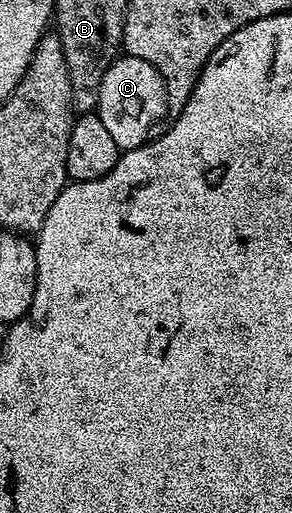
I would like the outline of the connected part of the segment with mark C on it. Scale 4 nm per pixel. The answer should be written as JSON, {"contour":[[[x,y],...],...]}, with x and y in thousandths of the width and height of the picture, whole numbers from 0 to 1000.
{"contour":[[[421,105],[397,111],[349,146],[332,183],[329,224],[346,230],[349,244],[414,296],[500,279],[521,246],[562,232],[579,214],[572,177],[548,140],[517,121],[466,109]]]}

